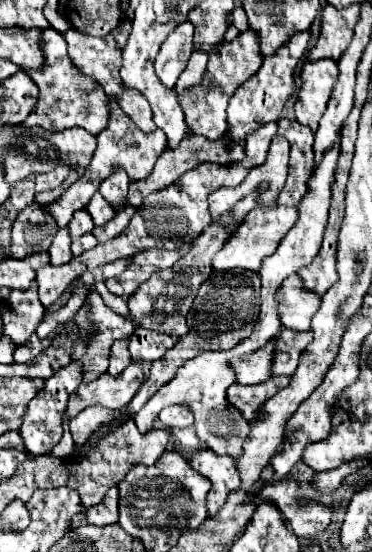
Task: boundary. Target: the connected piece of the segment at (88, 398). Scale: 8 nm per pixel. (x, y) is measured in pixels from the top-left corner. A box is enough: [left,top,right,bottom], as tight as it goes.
[51,364,143,458]

